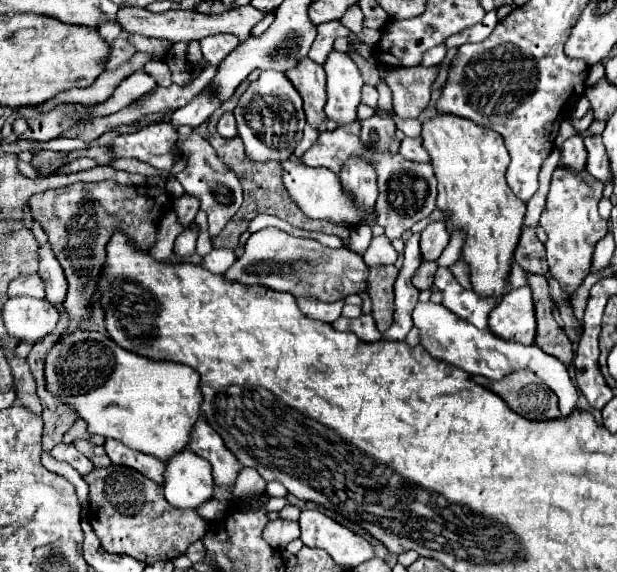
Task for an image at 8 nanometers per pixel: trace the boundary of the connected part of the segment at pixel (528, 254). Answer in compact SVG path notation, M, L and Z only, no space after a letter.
M523 230L517 250L515 250L515 262L531 274L547 274L547 258L545 258L545 246L535 236L535 230Z

